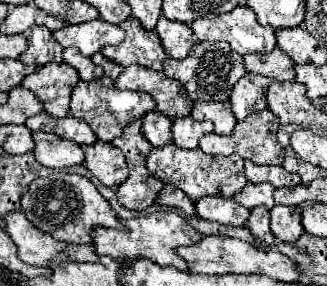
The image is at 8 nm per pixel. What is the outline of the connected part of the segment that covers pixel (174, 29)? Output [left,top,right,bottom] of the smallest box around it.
[156,17,194,59]

